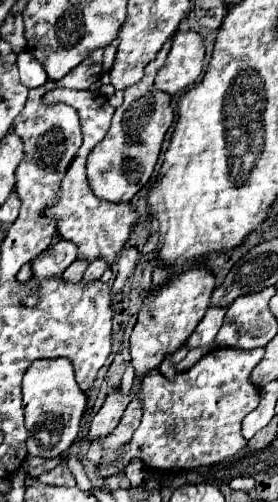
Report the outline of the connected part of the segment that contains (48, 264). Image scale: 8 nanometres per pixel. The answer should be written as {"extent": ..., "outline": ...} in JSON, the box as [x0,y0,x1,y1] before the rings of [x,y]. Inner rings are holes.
{"extent":[32,240,78,282],"outline":[[[58,240],[44,254],[32,260],[32,278],[42,282],[48,278],[60,276],[76,260],[76,254],[78,254],[78,248],[72,242]]]}

